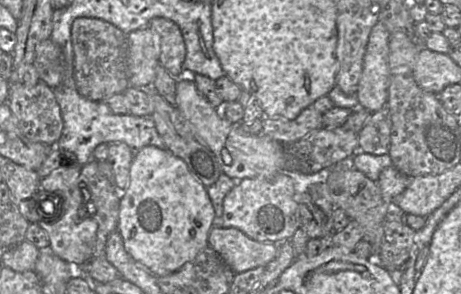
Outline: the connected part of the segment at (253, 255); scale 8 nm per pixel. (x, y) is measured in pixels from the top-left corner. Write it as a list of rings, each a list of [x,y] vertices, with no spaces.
[[[214,226],[209,232],[208,245],[235,274],[269,263],[277,255],[278,244],[253,240],[237,228]]]

